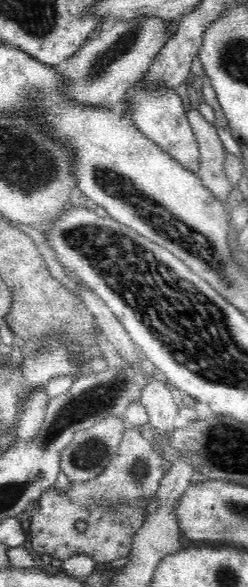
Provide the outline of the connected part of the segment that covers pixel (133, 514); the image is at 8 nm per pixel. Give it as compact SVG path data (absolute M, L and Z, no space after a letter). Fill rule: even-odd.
M126 427L116 456L101 475L83 483L71 483L62 495L53 486L40 497L29 527L33 550L62 561L77 554L85 554L97 563L129 558L134 535L146 518L147 506L142 505L156 497L166 474L164 461L137 427ZM77 520L87 523L84 531L75 527Z

